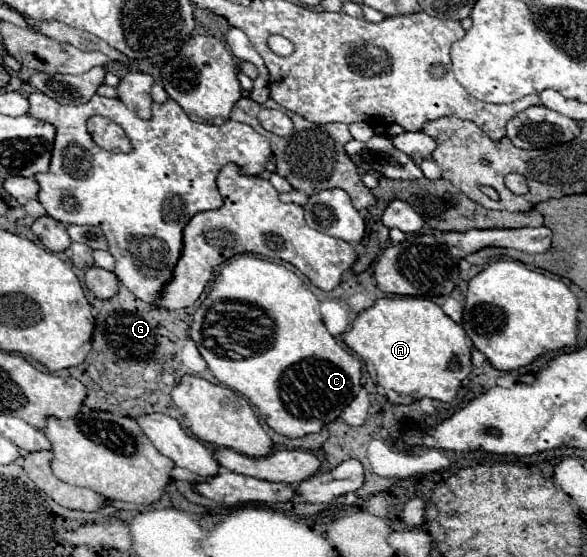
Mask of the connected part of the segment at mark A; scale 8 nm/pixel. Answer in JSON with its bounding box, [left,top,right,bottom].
[342,296,472,404]

